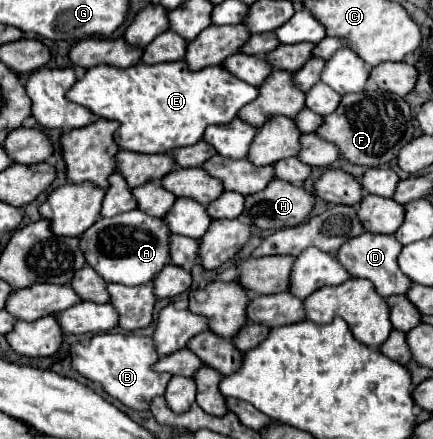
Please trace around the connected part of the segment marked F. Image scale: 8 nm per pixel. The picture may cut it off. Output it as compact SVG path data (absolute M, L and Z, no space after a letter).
M351 93L343 95L341 105L335 113L327 115L323 125L317 129L317 135L335 143L345 159L355 165L381 167L397 157L397 153L415 137L417 119L409 103L393 93Z

